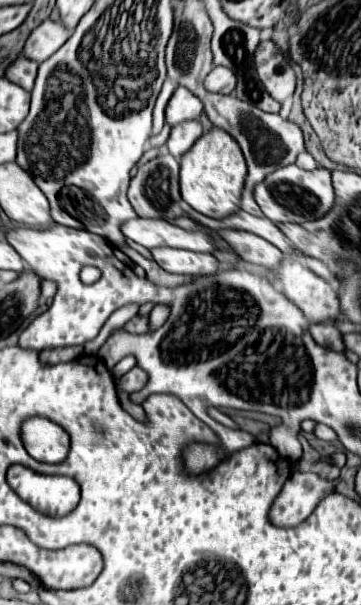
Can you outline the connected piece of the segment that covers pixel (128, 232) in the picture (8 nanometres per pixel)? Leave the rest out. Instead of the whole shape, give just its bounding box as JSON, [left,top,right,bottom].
[122,218,216,252]

